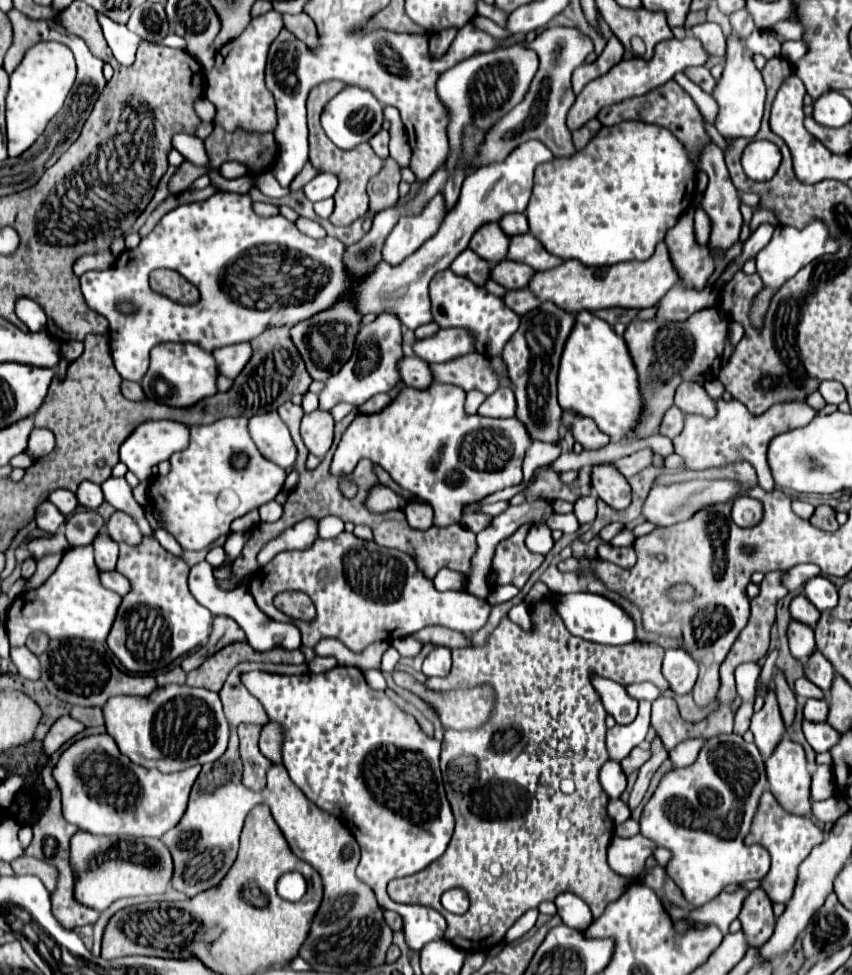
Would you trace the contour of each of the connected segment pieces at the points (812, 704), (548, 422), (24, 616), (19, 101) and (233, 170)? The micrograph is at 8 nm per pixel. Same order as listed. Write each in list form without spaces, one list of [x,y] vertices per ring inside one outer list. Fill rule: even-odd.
[[[808,699],[804,705],[804,719],[812,723],[820,723],[828,719],[828,701],[826,699]]]
[[[542,303],[540,309],[536,309],[536,313],[528,313],[528,317],[520,319],[520,329],[516,331],[516,335],[512,335],[508,347],[504,347],[502,359],[506,363],[506,375],[510,379],[510,387],[518,403],[516,419],[524,423],[532,441],[548,441],[548,443],[562,441],[560,435],[562,409],[558,405],[556,379],[558,379],[562,349],[572,331],[572,325],[574,317],[570,313],[556,309],[556,305],[552,303]]]
[[[70,547],[58,569],[46,583],[34,591],[20,593],[8,609],[6,633],[12,647],[24,647],[30,633],[36,629],[54,639],[86,639],[106,643],[108,633],[116,621],[122,597],[108,591],[100,583],[100,571],[94,563],[94,547]]]
[[[42,41],[40,45],[28,49],[22,63],[10,77],[10,91],[6,97],[6,137],[10,157],[20,157],[38,141],[38,137],[44,135],[48,123],[64,107],[74,77],[76,63],[72,51],[66,45],[60,45],[56,41]]]
[[[230,161],[230,163],[224,163],[220,167],[220,175],[224,179],[238,179],[238,177],[244,177],[244,165],[236,165],[236,161]]]

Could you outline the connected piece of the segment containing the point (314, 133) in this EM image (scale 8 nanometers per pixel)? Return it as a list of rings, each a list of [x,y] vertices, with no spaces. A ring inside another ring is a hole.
[[[324,81],[320,85],[316,85],[312,91],[310,91],[310,101],[308,101],[308,115],[310,115],[310,163],[314,169],[318,169],[320,173],[324,171],[330,171],[330,173],[336,173],[338,179],[340,179],[340,189],[336,191],[336,209],[334,213],[330,215],[330,223],[332,225],[338,225],[338,227],[346,227],[350,223],[354,223],[356,219],[364,217],[366,211],[368,211],[368,193],[366,193],[366,185],[368,181],[372,179],[372,175],[378,175],[384,161],[372,151],[372,147],[369,143],[362,143],[352,149],[351,151],[342,151],[338,149],[324,133],[322,125],[320,125],[320,113],[324,109],[324,105],[336,95],[340,93],[342,89],[346,87],[346,83],[342,81]]]

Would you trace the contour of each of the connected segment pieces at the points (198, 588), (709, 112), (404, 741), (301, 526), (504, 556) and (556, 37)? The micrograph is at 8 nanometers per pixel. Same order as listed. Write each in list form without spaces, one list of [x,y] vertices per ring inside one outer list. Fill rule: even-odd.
[[[202,561],[202,563],[198,563],[196,567],[190,569],[188,585],[190,585],[190,591],[196,597],[196,601],[200,605],[204,605],[206,609],[210,609],[212,615],[234,619],[240,625],[240,629],[246,633],[248,645],[254,647],[256,651],[268,651],[268,649],[274,649],[274,647],[282,647],[282,649],[288,649],[288,651],[300,649],[300,631],[296,629],[296,625],[278,623],[278,621],[272,621],[270,617],[264,617],[260,613],[260,609],[256,607],[256,603],[252,601],[252,595],[248,593],[247,583],[236,587],[236,589],[230,589],[230,591],[222,589],[212,575],[212,565]]]
[[[678,73],[678,75],[674,77],[674,81],[694,99],[694,103],[696,103],[696,107],[700,109],[704,121],[708,121],[710,125],[714,125],[716,115],[718,115],[718,103],[714,101],[714,97],[708,95],[708,93],[704,93],[698,85],[694,85],[684,73]]]
[[[338,665],[328,673],[304,673],[294,677],[254,671],[242,675],[242,681],[246,689],[254,697],[258,697],[258,701],[262,701],[270,721],[282,727],[282,763],[294,785],[322,811],[334,817],[344,817],[340,821],[352,831],[362,851],[356,875],[360,877],[360,881],[368,883],[374,889],[382,909],[402,915],[408,947],[420,951],[430,941],[446,939],[444,935],[448,923],[438,911],[420,905],[392,903],[386,893],[386,885],[390,879],[408,877],[426,869],[446,851],[450,843],[454,817],[444,793],[438,767],[440,741],[426,737],[416,719],[404,713],[394,701],[390,701],[384,691],[370,689],[358,667]]]
[[[304,519],[300,523],[296,523],[294,527],[282,531],[278,537],[270,539],[262,551],[258,553],[258,565],[264,567],[274,555],[282,553],[282,551],[292,551],[292,549],[308,549],[312,547],[312,543],[316,541],[316,529],[318,523],[312,519]]]
[[[528,525],[520,527],[506,541],[500,541],[490,565],[490,573],[496,573],[494,585],[516,585],[524,587],[528,577],[536,571],[544,561],[544,556],[530,553],[526,549]]]
[[[550,27],[544,33],[540,33],[534,41],[526,43],[526,47],[536,51],[540,59],[540,69],[532,79],[532,85],[526,97],[522,99],[522,103],[518,103],[506,117],[502,117],[496,123],[496,133],[492,133],[488,141],[488,153],[484,153],[484,165],[492,161],[502,161],[504,157],[508,157],[508,153],[512,153],[512,149],[516,149],[520,143],[528,139],[542,141],[558,159],[576,155],[572,135],[568,133],[568,127],[566,127],[566,115],[576,99],[572,93],[570,77],[572,77],[572,71],[580,67],[586,61],[586,57],[594,51],[594,45],[590,37],[586,37],[578,29]]]

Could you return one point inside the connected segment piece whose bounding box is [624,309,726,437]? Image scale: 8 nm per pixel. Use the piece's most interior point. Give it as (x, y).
(666, 353)

